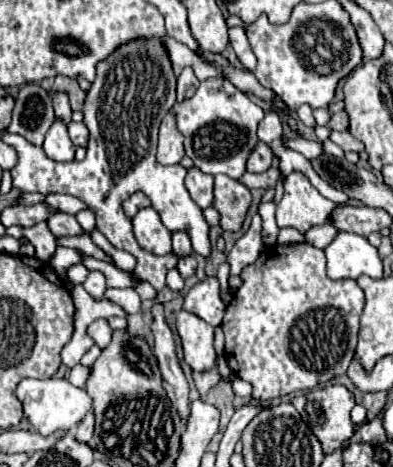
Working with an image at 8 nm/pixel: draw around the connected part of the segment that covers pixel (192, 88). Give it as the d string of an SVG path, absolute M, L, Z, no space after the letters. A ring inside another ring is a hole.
M185 67L183 73L177 77L177 103L191 99L199 87L199 79L195 77L191 67Z

